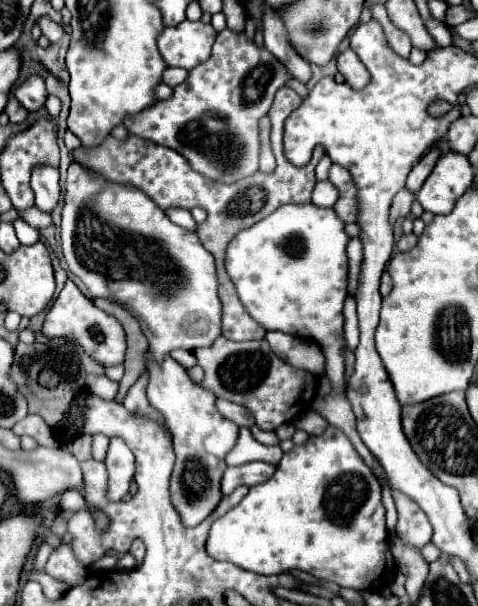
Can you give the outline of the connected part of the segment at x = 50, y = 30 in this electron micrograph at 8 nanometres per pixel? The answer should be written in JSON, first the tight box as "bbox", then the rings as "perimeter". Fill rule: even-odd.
{"bbox":[38,17,64,43],"perimeter":[[[42,17],[38,21],[38,25],[42,27],[42,33],[48,37],[50,43],[58,43],[62,39],[62,35],[64,35],[64,27],[58,25],[58,23],[54,23],[54,21],[50,21],[48,17]]]}

